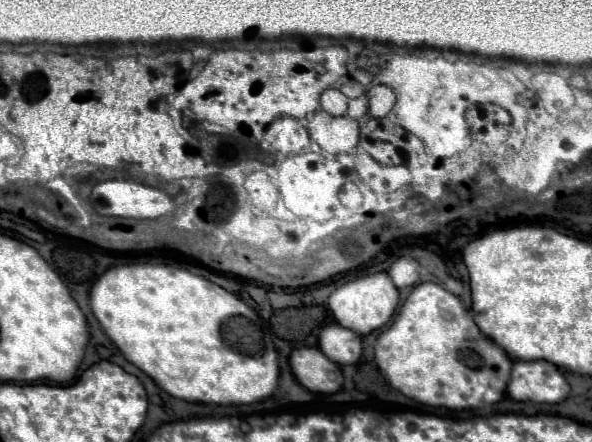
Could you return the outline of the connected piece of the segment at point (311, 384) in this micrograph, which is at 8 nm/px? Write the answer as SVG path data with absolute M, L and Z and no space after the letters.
M317 347L293 349L289 363L297 381L309 391L337 393L343 385L341 367L327 359Z

